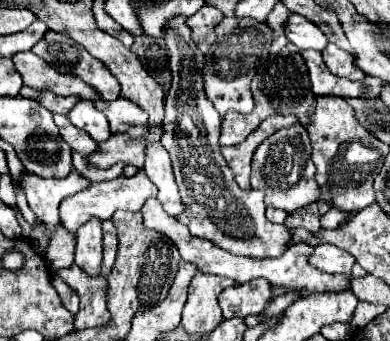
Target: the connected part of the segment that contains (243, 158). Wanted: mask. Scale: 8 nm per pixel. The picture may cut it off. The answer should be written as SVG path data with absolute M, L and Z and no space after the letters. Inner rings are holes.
M272 116L272 118L266 118L244 142L240 142L236 146L224 146L222 148L222 156L226 158L230 170L234 172L234 180L238 182L238 186L242 190L250 190L250 160L252 160L254 150L270 134L274 134L274 130L288 128L292 124L296 124L296 118L292 118L292 116Z

